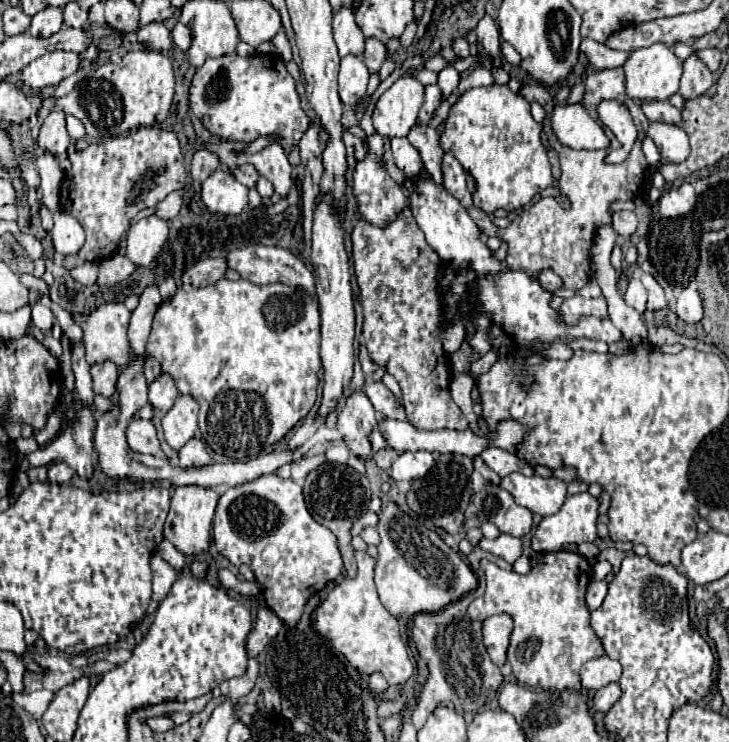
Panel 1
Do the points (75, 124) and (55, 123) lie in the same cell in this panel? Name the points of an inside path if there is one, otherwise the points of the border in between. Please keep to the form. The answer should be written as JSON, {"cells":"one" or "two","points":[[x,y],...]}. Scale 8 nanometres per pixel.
{"cells":"two","points":[[66,114],[66,126],[68,135],[72,139],[72,142],[74,144]]}

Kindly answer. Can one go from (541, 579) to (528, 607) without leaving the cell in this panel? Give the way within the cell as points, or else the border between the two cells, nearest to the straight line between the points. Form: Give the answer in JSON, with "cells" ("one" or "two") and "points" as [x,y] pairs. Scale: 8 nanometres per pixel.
{"cells":"one","points":[[541,608]]}

